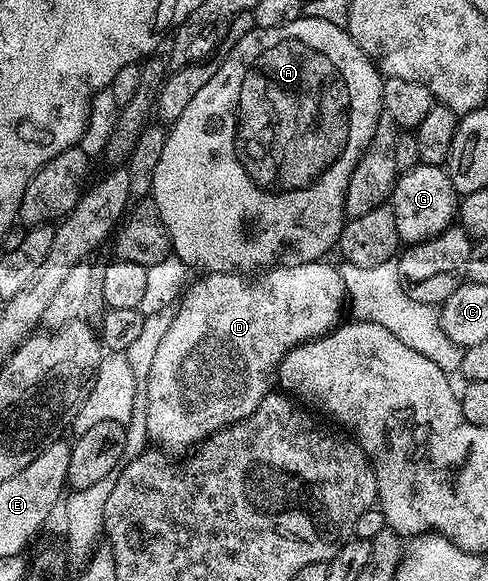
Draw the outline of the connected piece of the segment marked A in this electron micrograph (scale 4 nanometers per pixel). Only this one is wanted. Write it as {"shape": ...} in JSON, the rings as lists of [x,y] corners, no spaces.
{"shape":[[[300,16],[297,22],[289,22],[289,26],[277,26],[273,30],[255,27],[245,34],[245,38],[241,38],[241,42],[237,42],[237,46],[233,46],[233,50],[226,52],[220,59],[217,74],[213,74],[213,78],[209,78],[209,82],[197,90],[189,106],[185,106],[181,118],[170,125],[165,150],[161,150],[161,162],[157,162],[157,170],[153,170],[151,196],[167,227],[173,255],[181,258],[188,269],[200,268],[198,271],[203,274],[234,271],[251,274],[256,270],[301,266],[305,262],[323,260],[326,252],[338,245],[339,235],[343,233],[343,207],[349,174],[353,174],[353,166],[357,166],[365,146],[369,146],[377,118],[384,112],[383,81],[384,77],[375,67],[374,60],[359,49],[346,28],[333,26],[333,22]]]}

